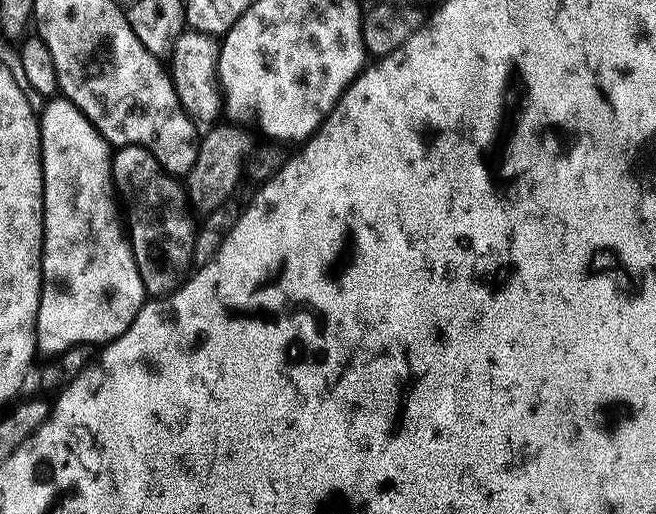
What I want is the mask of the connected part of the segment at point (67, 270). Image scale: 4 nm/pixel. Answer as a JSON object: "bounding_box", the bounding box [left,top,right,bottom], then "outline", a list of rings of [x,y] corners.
{"bounding_box":[36,98,146,358],"outline":[[[63,98],[50,101],[44,109],[41,107],[38,119],[44,198],[40,253],[42,279],[36,319],[36,346],[43,355],[45,352],[56,358],[61,352],[79,344],[103,346],[110,340],[117,340],[132,325],[138,310],[146,303],[146,293],[138,274],[132,245],[122,223],[122,212],[112,182],[113,153],[108,141],[69,100]]]}

